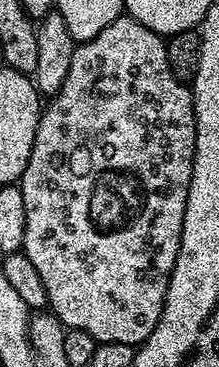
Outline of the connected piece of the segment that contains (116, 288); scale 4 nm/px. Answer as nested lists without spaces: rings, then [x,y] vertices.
[[[120,17],[113,25],[105,25],[97,37],[78,44],[73,53],[73,62],[65,77],[65,85],[57,94],[50,96],[48,105],[39,116],[37,137],[33,137],[33,153],[29,153],[29,165],[17,186],[25,197],[25,241],[23,254],[37,265],[37,273],[45,285],[47,307],[59,319],[64,328],[81,329],[101,343],[129,343],[138,345],[146,341],[149,333],[159,324],[165,305],[165,293],[177,253],[181,245],[181,229],[185,221],[185,205],[189,197],[189,181],[193,177],[195,156],[195,96],[192,88],[183,83],[169,69],[167,44],[164,36],[145,29],[141,21]]]

